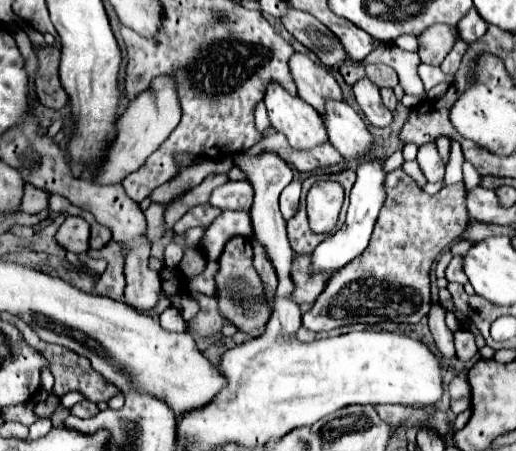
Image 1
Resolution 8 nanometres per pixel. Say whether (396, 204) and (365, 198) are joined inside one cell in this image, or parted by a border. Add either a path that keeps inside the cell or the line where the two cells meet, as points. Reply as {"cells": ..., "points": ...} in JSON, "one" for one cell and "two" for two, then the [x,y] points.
{"cells":"two","points":[[363,254],[368,249],[375,223],[378,221],[378,214],[386,201],[386,189],[384,188],[386,174]]}

